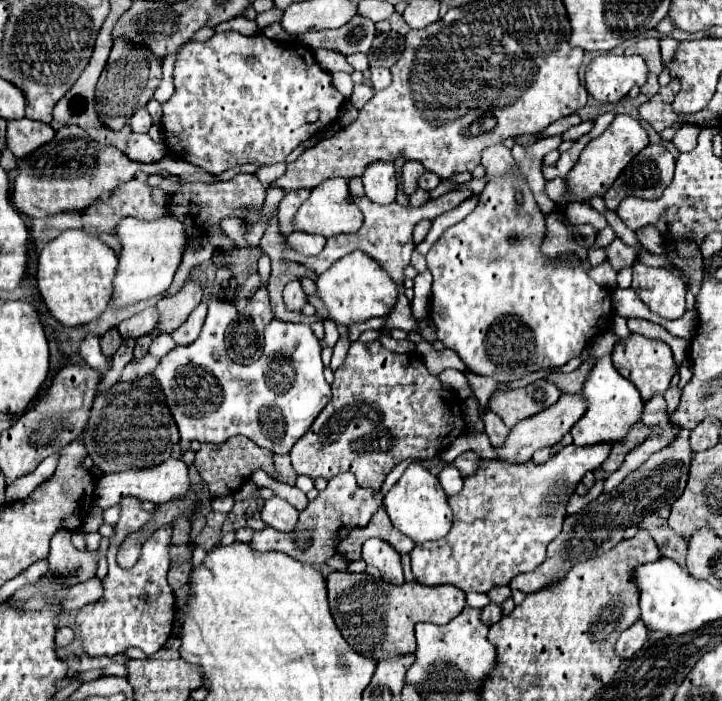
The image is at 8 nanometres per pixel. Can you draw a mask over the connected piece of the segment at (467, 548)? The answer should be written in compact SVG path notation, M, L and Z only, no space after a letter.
M568 445L552 455L546 463L506 463L506 461L484 461L480 469L464 479L464 487L458 495L448 497L448 503L454 511L454 523L448 537L440 541L426 541L412 549L412 573L418 583L424 585L456 585L464 593L488 593L494 587L508 585L512 577L520 573L530 573L546 559L546 545L556 537L566 519L566 505L576 493L576 485L588 471L600 467L610 453L610 445L590 445L576 447Z

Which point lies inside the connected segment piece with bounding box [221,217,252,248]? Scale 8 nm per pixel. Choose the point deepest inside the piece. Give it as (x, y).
(236, 227)

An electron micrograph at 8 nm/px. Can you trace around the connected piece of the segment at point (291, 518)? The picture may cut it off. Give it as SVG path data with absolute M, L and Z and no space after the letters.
M272 497L264 503L264 509L260 511L260 517L266 523L266 527L288 533L296 527L298 511L288 501L284 501L280 497Z

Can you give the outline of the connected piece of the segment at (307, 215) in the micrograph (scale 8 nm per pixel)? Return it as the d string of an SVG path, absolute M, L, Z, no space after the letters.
M326 179L312 189L310 197L302 203L294 217L294 229L316 233L322 237L334 237L340 233L356 233L362 227L362 211L350 197L348 183L344 179Z

